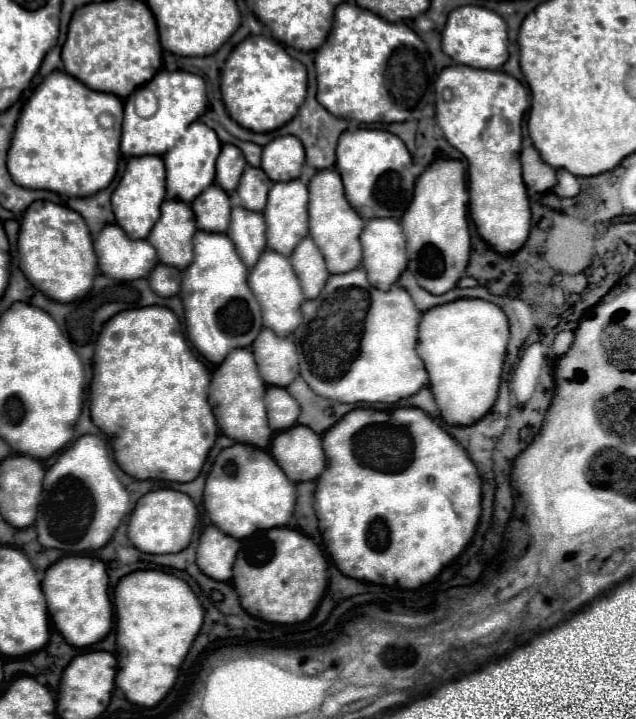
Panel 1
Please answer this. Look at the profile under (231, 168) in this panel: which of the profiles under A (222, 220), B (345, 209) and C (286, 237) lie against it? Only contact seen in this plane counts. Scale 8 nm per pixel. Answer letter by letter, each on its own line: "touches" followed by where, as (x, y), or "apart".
A: touches (223, 189)
B: apart
C: apart

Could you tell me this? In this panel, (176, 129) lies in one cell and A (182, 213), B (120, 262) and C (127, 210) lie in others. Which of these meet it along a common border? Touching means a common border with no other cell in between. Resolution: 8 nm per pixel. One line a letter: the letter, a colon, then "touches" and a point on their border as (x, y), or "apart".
A: apart
B: apart
C: touches (146, 154)

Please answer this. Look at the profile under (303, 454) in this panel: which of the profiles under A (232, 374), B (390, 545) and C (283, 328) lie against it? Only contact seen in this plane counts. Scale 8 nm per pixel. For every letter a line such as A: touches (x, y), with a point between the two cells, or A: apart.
A: touches (269, 440)
B: touches (325, 458)
C: apart

